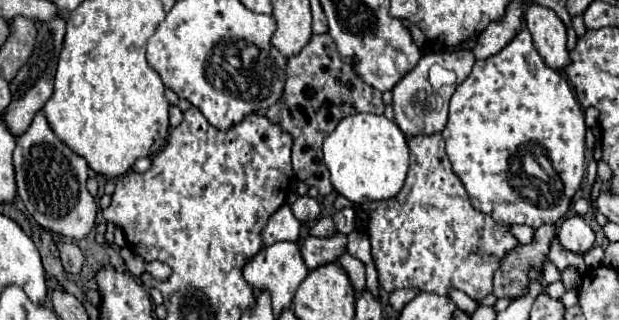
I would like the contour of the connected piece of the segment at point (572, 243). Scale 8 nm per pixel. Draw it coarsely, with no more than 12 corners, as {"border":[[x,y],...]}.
{"border":[[574,215],[558,227],[564,249],[584,255],[594,245],[594,231]]}

